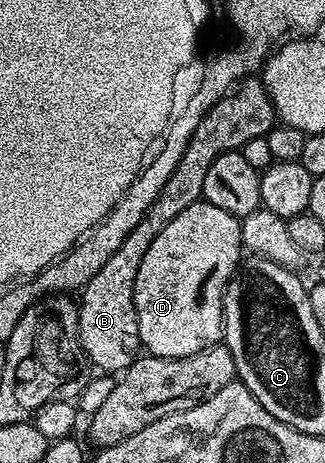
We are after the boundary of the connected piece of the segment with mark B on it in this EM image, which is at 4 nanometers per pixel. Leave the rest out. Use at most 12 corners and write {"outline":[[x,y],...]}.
{"outline":[[254,75],[202,116],[176,171],[112,259],[80,290],[95,370],[139,356],[134,280],[152,239],[202,200],[220,155],[266,137]]}

